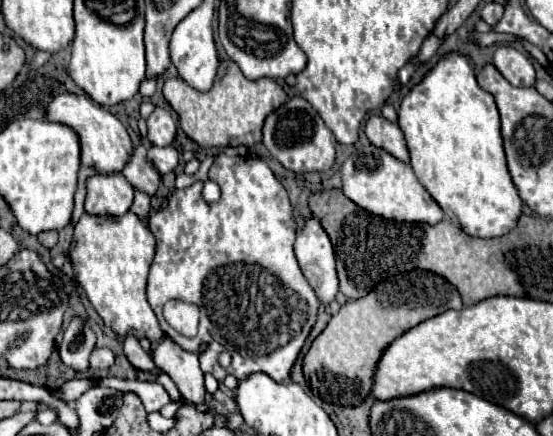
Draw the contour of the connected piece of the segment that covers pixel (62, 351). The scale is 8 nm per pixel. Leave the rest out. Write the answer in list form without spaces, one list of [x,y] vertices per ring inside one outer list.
[[[73,319],[63,333],[63,341],[59,345],[59,355],[65,365],[73,367],[75,371],[85,371],[89,367],[89,355],[95,347],[95,333],[91,327],[81,321]]]

